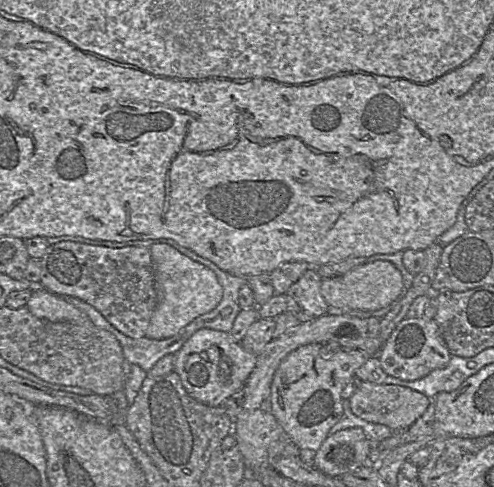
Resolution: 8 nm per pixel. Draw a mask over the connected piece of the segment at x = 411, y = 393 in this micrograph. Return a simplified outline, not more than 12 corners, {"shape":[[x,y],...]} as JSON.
{"shape":[[361,382],[352,413],[404,432],[432,400],[412,389]]}

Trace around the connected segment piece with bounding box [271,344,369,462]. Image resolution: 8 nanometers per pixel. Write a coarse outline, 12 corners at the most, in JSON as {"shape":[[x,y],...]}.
{"shape":[[321,344],[288,354],[272,412],[309,462],[369,358]]}

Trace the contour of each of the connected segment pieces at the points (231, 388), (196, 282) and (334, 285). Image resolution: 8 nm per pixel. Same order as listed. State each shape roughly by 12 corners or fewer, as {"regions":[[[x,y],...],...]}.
{"regions":[[[197,330],[174,371],[195,400],[219,407],[257,362],[230,333]],[[172,246],[148,249],[156,307],[145,336],[176,335],[223,288]],[[375,260],[322,279],[330,307],[375,311],[401,293],[393,263]]]}

